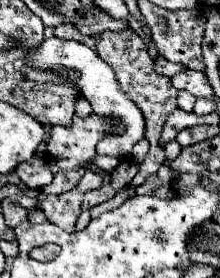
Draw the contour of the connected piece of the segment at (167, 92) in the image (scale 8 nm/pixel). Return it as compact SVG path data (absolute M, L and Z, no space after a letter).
M127 29L127 31L121 31L121 33L105 33L105 35L97 37L95 41L97 41L97 53L99 53L99 57L107 65L113 67L113 71L117 73L117 81L119 81L121 89L141 107L141 111L145 115L145 121L147 121L145 139L149 141L151 149L147 153L145 161L141 163L143 171L131 181L133 185L139 185L150 174L156 173L159 167L163 165L163 161L165 161L165 151L159 145L159 137L161 137L161 129L165 125L165 119L177 109L177 89L171 85L169 77L163 77L163 75L155 73L153 59L149 57L149 53L147 53L141 37L133 29Z

